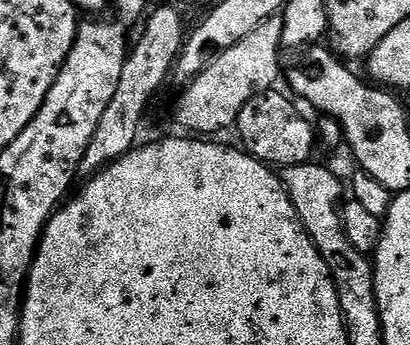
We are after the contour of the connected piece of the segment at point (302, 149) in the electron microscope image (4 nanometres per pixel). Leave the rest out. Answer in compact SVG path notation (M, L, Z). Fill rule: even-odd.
M274 88L266 90L265 93L255 96L251 100L247 100L247 104L243 104L243 112L239 112L235 123L235 131L241 137L240 145L246 154L253 158L257 158L260 162L265 163L270 168L284 168L286 166L298 166L304 162L310 161L313 155L313 138L315 142L315 126L308 122L305 118L300 118L293 111L293 106L280 94L280 89Z

